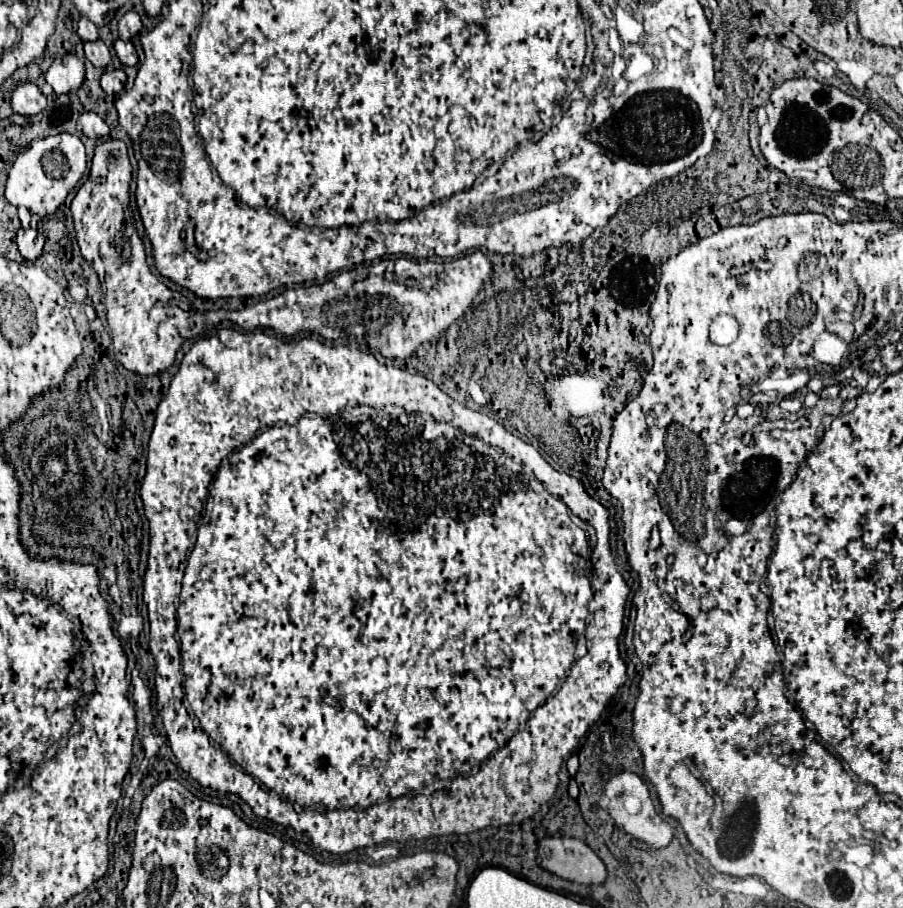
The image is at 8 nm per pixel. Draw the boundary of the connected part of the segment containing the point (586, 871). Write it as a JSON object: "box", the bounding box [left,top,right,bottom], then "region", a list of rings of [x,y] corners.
{"box":[539,838,607,884],"region":[[[543,838],[539,842],[539,860],[545,870],[577,884],[603,884],[607,880],[601,858],[577,838]]]}

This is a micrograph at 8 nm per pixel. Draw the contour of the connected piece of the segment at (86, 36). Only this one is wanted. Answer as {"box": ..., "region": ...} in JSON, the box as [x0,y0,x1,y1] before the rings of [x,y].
{"box":[77,18,99,42],"region":[[[81,18],[79,20],[79,30],[77,30],[77,34],[79,34],[79,38],[83,40],[83,42],[95,42],[99,36],[97,36],[97,26],[91,22],[91,20],[87,20],[87,18]]]}

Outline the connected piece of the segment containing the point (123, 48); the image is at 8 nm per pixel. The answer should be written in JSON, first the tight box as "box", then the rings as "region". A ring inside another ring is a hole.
{"box":[115,40,137,66],"region":[[[117,40],[115,42],[115,52],[117,52],[117,56],[119,56],[119,60],[121,60],[121,64],[123,66],[135,66],[137,64],[137,52],[135,52],[135,46],[127,40]]]}

